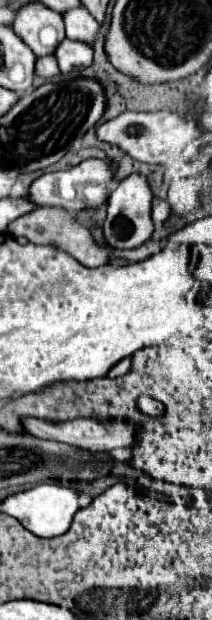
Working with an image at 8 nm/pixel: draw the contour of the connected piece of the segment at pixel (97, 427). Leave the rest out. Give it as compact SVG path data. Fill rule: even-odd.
M22 418L22 426L26 432L38 436L38 438L48 438L48 440L60 440L72 446L80 446L92 452L98 450L114 450L114 448L130 448L134 444L134 424L126 424L126 420L94 420L90 418L78 418L78 420L66 420L66 422L48 422L42 418Z

